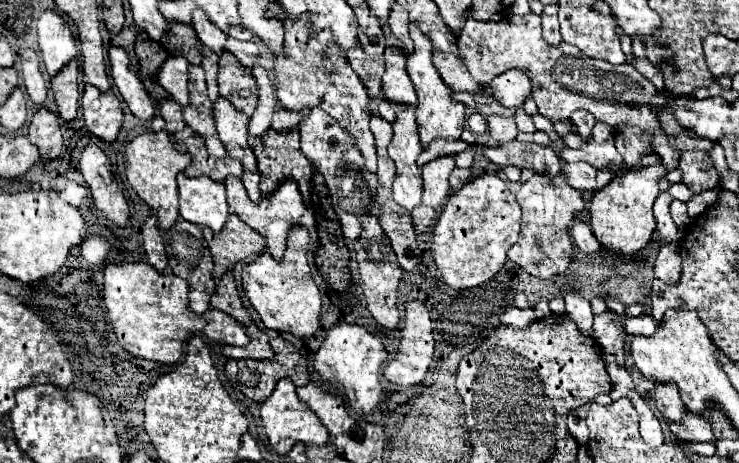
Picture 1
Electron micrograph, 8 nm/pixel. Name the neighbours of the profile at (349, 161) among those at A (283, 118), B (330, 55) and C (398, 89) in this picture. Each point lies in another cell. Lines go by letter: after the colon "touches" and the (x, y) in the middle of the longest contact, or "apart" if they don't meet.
A: touches (302, 119)
B: touches (339, 125)
C: apart

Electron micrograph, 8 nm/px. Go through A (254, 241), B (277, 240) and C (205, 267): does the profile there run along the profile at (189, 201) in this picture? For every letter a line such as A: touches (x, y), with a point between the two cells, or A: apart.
A: touches (221, 228)
B: touches (226, 197)
C: touches (190, 221)

